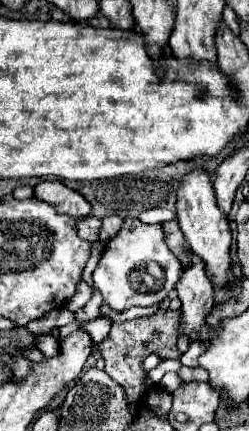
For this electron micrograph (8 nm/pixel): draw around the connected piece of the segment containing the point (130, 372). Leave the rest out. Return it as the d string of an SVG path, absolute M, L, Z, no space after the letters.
M159 309L155 315L133 319L133 321L125 321L125 323L113 323L107 339L103 339L97 345L97 349L101 351L101 355L105 359L107 373L113 379L117 379L117 383L125 389L129 401L139 401L139 397L145 391L145 387L143 387L145 371L143 371L141 363L143 363L143 359L147 355L155 353L155 355L159 355L163 359L177 359L181 355L179 349L177 349L179 319L181 319L181 311Z

